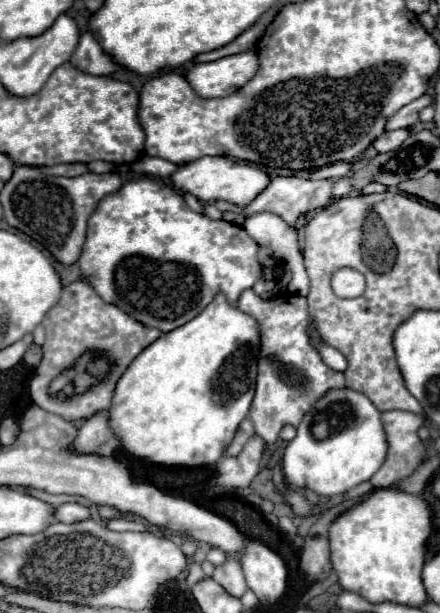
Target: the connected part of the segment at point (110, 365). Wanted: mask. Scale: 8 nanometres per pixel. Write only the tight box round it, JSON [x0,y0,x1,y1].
[30,282,158,420]

